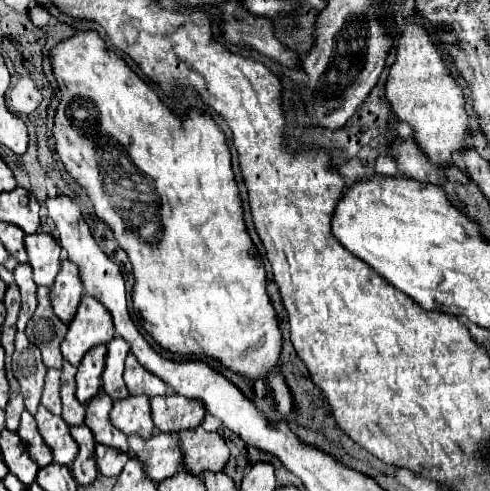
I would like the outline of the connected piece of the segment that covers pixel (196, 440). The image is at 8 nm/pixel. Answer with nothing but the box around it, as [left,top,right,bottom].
[179,426,229,474]

